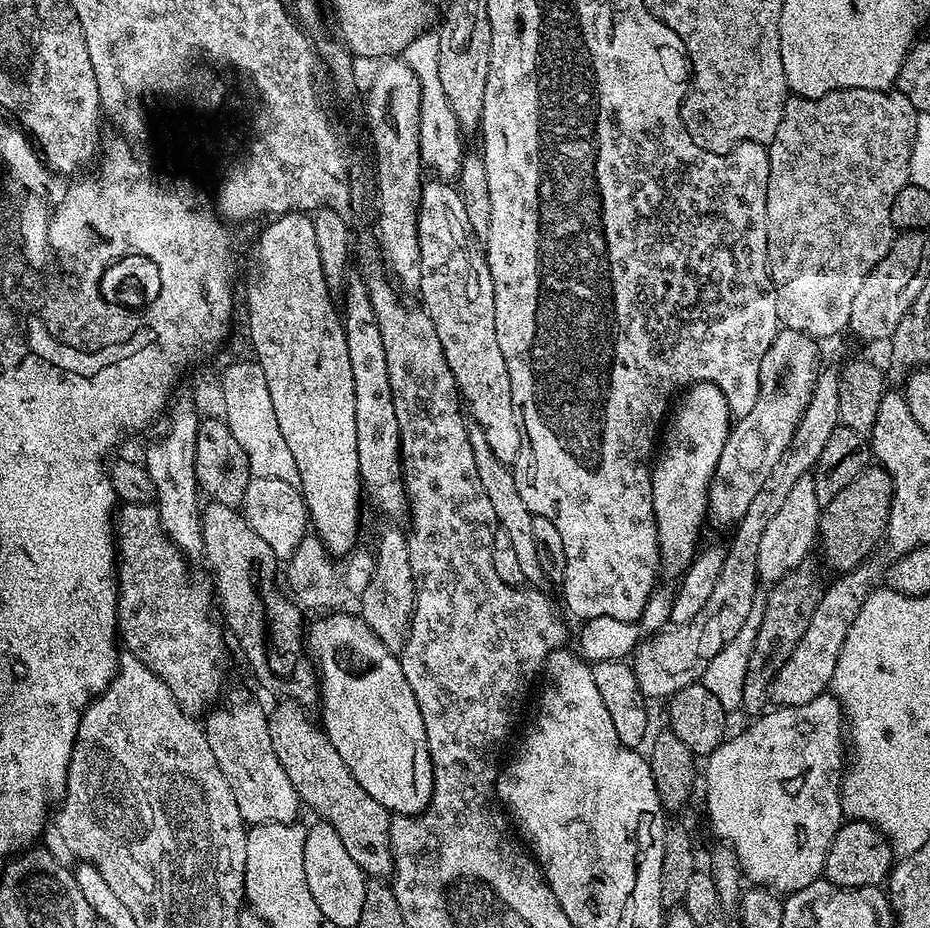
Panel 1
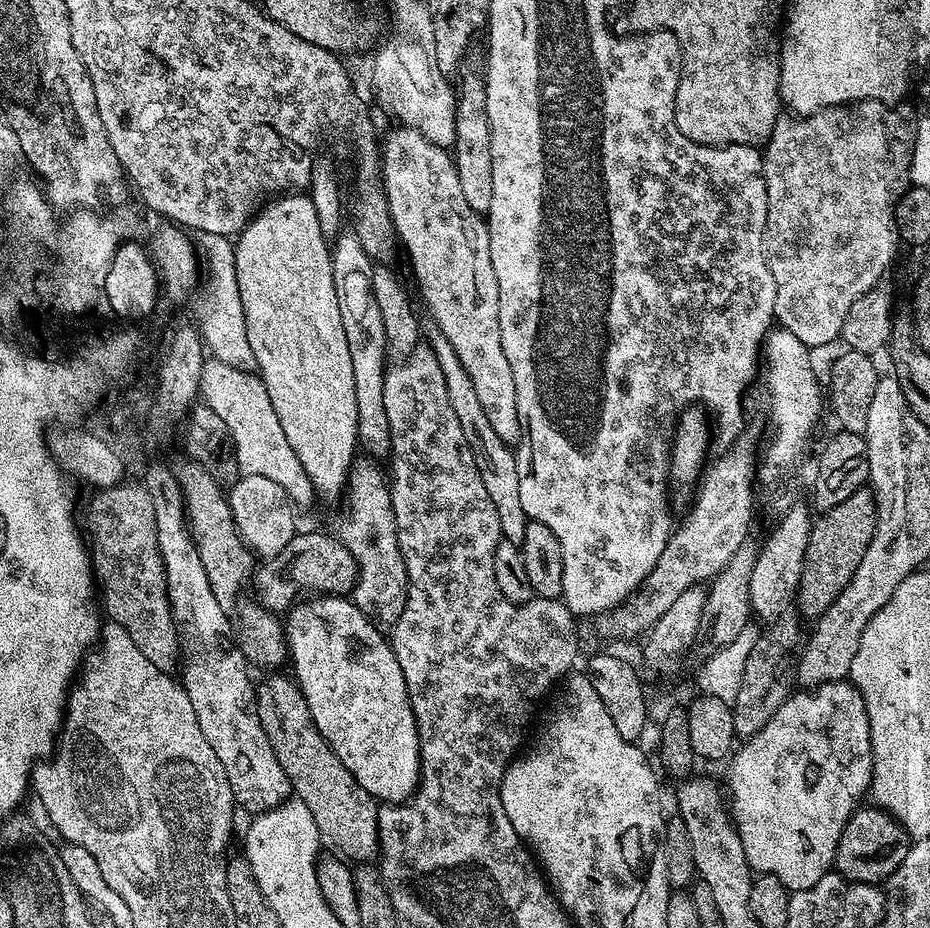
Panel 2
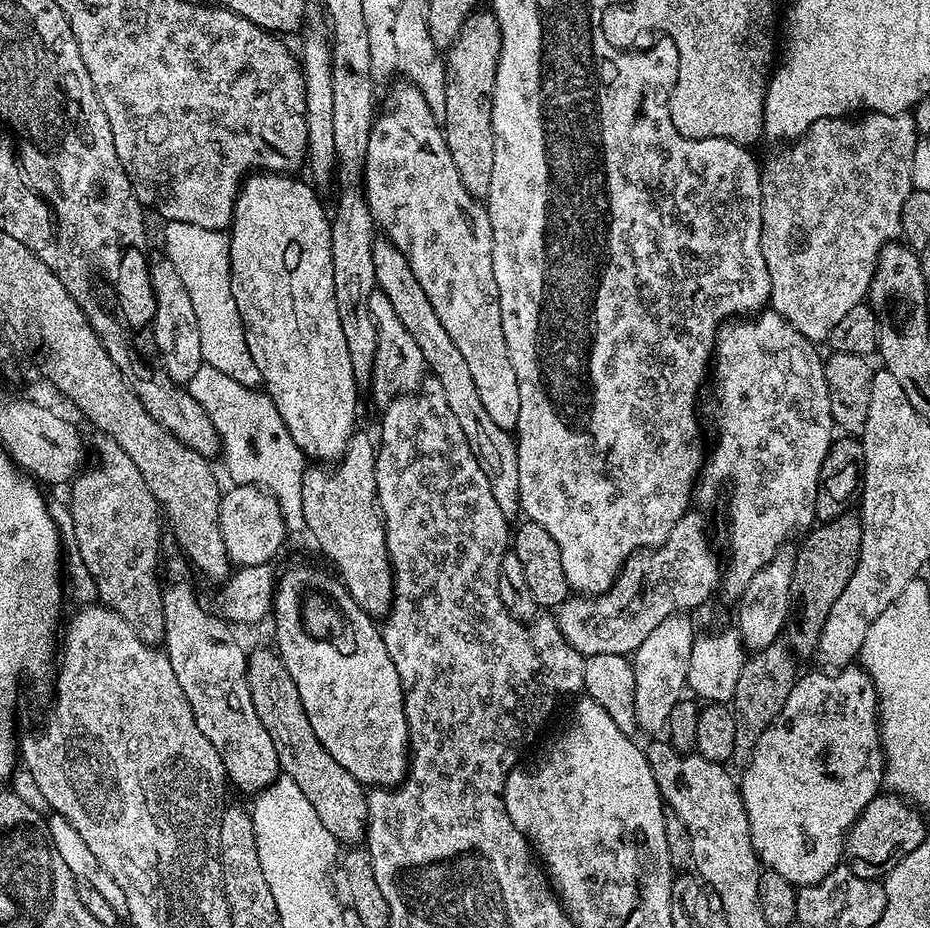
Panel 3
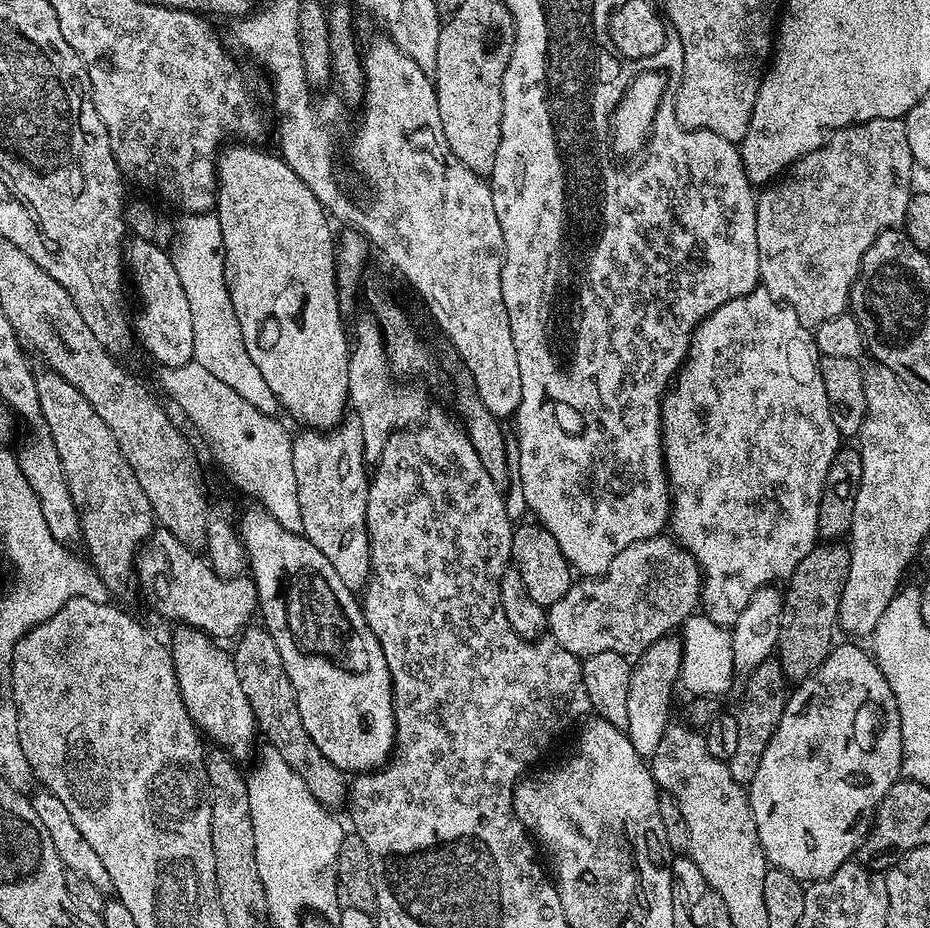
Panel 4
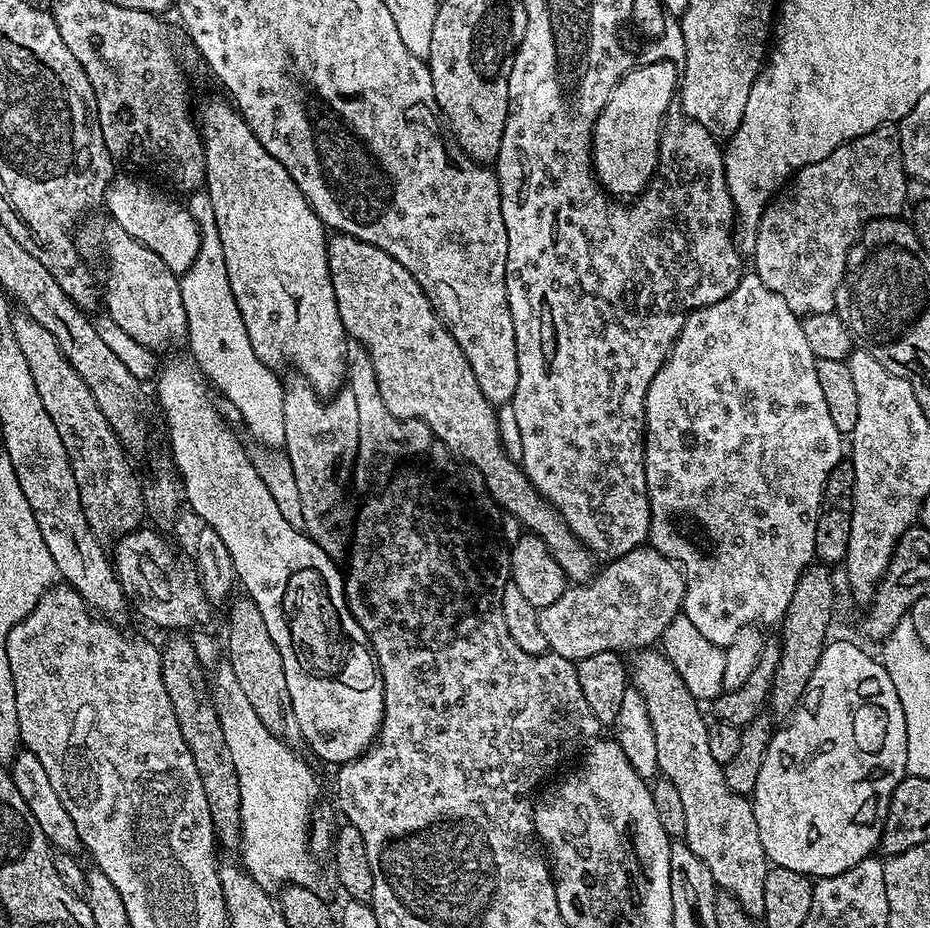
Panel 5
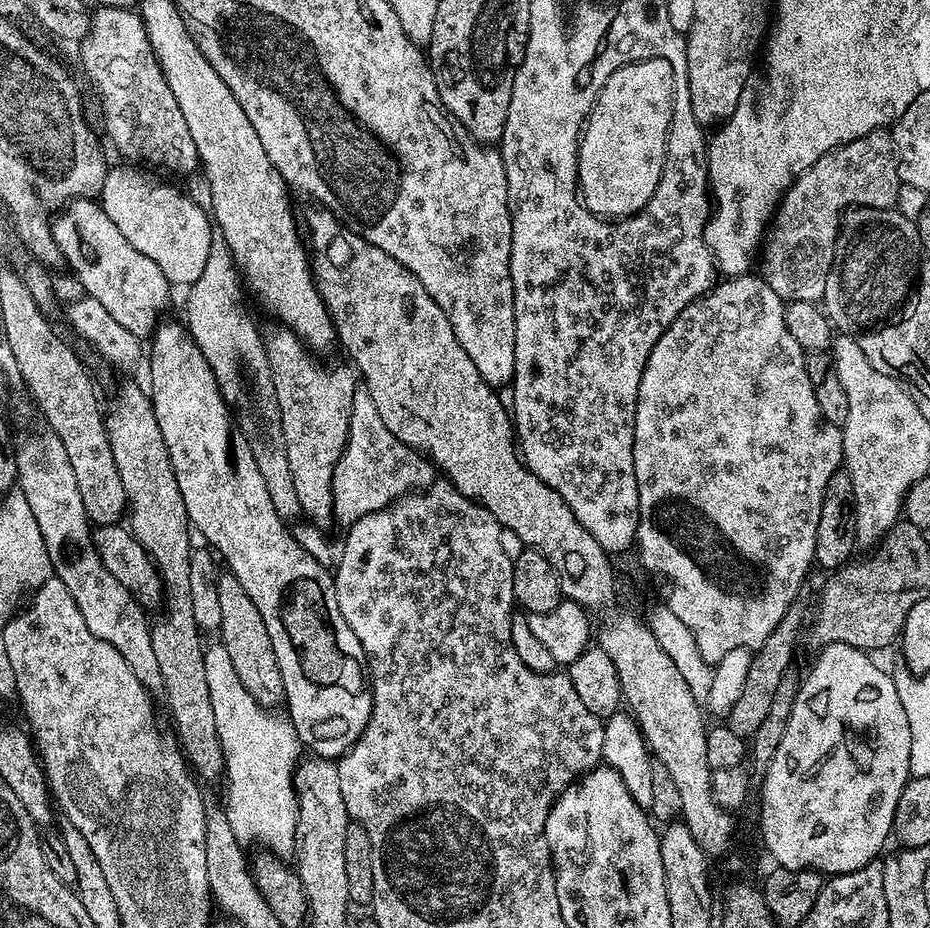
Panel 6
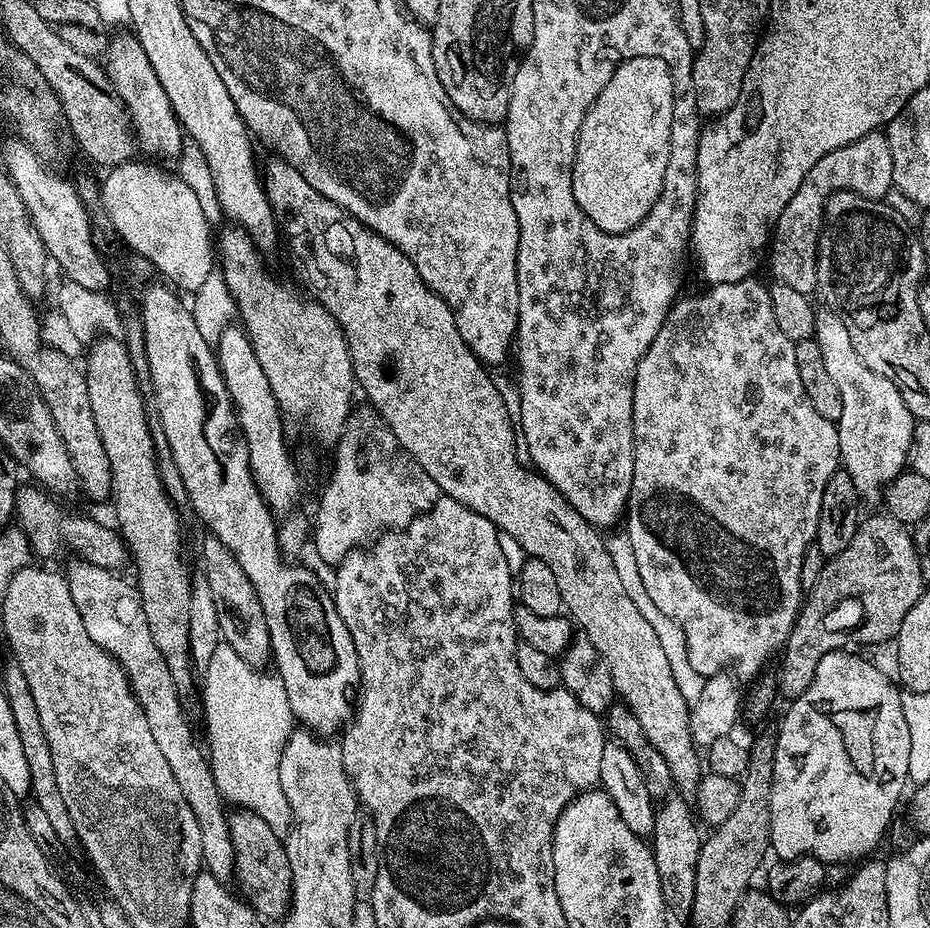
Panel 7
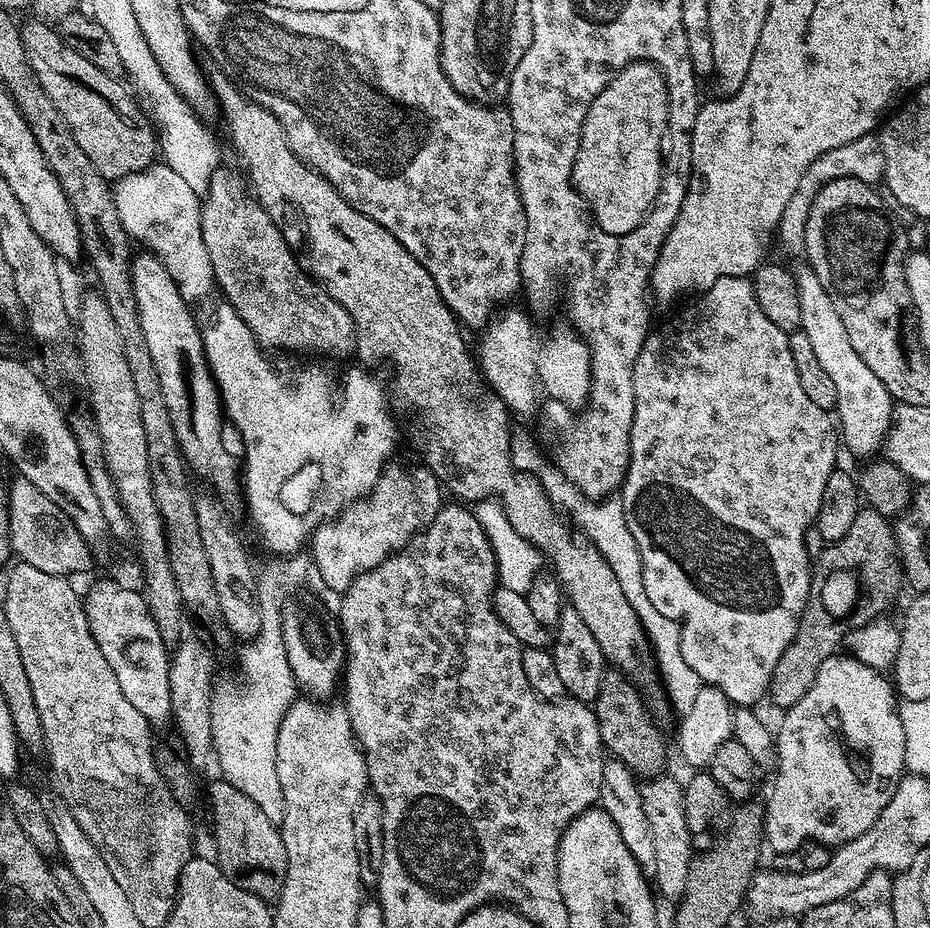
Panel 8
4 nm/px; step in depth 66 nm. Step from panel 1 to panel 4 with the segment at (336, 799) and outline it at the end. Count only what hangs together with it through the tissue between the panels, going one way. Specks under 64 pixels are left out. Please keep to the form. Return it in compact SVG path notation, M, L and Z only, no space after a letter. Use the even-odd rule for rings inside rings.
M248 626L240 632L235 641L236 652L231 653L232 661L238 670L238 682L242 682L242 691L250 698L250 710L254 710L259 731L271 747L282 754L286 762L310 786L310 794L318 798L318 802L329 810L336 810L348 799L349 777L318 746L314 746L314 738L306 734L306 726L302 726L302 714L298 714L298 698L294 694L294 686L286 674L286 666L282 666L282 654L278 654L278 646L268 629L263 626Z

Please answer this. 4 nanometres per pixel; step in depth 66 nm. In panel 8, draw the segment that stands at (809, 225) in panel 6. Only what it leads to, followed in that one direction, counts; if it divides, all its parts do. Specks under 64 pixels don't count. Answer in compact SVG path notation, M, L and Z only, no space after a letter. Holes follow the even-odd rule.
M869 134L862 138L854 138L854 142L846 142L846 146L838 146L834 150L826 150L802 174L802 182L798 182L798 190L790 198L786 210L782 210L782 218L778 229L778 244L789 248L797 254L804 251L804 231L806 230L806 218L812 209L814 198L822 186L834 182L838 178L858 178L858 182L866 182L873 186L879 185L884 179L884 167L886 158L882 158L882 146L880 137L876 134Z

